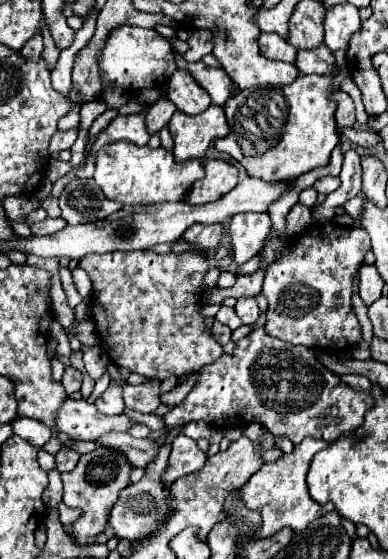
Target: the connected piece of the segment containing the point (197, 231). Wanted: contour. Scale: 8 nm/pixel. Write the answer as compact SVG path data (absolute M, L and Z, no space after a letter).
M193 225L193 229L187 229L181 237L191 245L211 251L211 249L217 249L221 241L221 231L223 231L221 225Z

